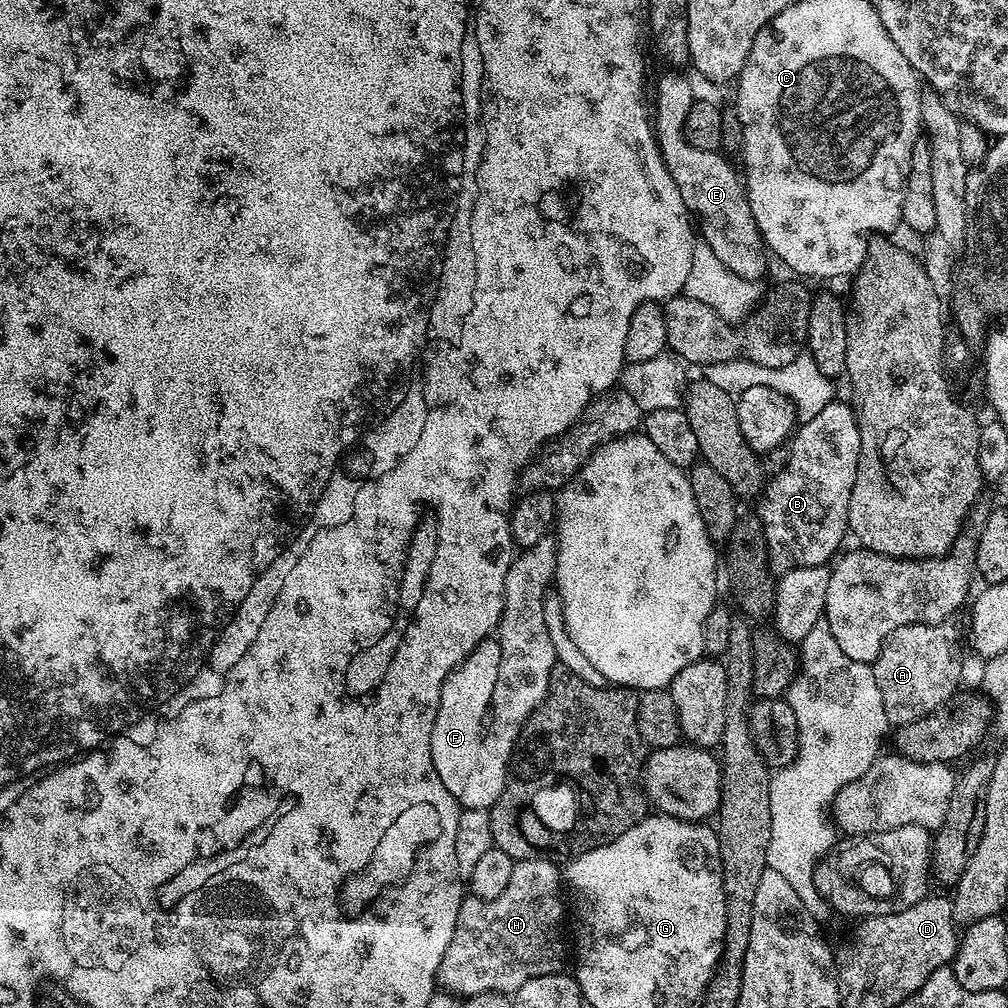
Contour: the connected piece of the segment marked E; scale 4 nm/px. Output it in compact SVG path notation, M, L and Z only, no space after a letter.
M672 70L656 86L654 104L654 135L660 145L660 157L670 170L689 213L698 221L698 232L706 243L707 251L714 254L738 278L760 282L768 272L770 253L764 235L758 230L752 207L748 201L745 181L732 169L727 155L694 146L684 136L686 114L694 102L692 84L680 73Z

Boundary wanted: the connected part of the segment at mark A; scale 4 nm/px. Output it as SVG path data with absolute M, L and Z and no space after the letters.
M952 622L942 624L911 624L894 630L886 638L878 658L871 665L878 690L882 690L882 702L886 706L886 718L889 725L909 724L918 718L930 715L947 700L957 695L960 684L960 660L956 657L956 628Z

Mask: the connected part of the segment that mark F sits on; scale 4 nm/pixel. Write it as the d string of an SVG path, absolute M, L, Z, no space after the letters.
M497 639L482 641L446 678L439 692L430 736L431 766L448 793L460 797L479 755L480 739L489 713L492 691L501 666L501 646Z

